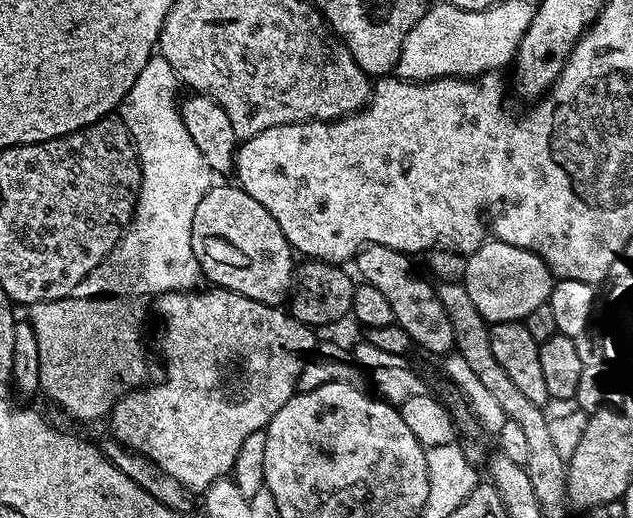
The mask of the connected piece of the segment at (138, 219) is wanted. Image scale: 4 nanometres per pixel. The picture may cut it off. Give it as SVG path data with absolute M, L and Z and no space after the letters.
M160 54L152 56L147 62L147 66L143 66L143 70L139 70L139 74L135 78L131 90L127 90L127 94L123 97L119 105L119 119L127 126L127 130L131 134L134 144L137 146L137 157L141 160L141 193L137 196L137 209L133 211L133 219L129 221L129 227L125 229L125 235L110 250L105 261L99 266L95 266L95 270L91 270L91 274L87 274L87 278L83 278L83 282L79 282L79 286L75 286L73 295L64 296L62 300L52 300L46 304L34 304L28 309L27 319L32 324L35 330L35 338L39 342L40 391L42 393L49 392L50 398L59 407L66 408L77 420L97 420L100 416L101 419L108 417L109 413L113 410L114 400L117 399L119 393L122 391L121 383L129 384L125 386L141 386L150 379L150 377L148 378L149 360L145 357L144 346L141 345L141 328L137 325L136 314L133 313L133 300L139 299L140 296L156 298L165 292L187 292L196 289L200 285L197 283L202 283L203 280L201 267L195 258L195 250L191 250L191 222L195 218L195 209L199 206L199 202L203 202L203 198L207 195L209 189L214 187L215 174L207 166L203 154L199 154L199 146L195 146L195 142L191 142L191 134L187 134L187 130L183 126L177 88L179 89L177 71Z

